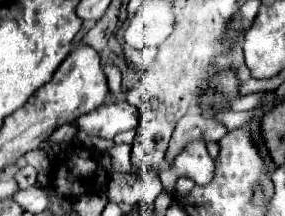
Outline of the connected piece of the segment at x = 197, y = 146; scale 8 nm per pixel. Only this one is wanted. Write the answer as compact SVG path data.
M202 140L190 142L174 160L174 168L166 169L159 175L165 191L170 192L181 176L192 178L196 184L210 184L214 178L214 160L210 158Z

